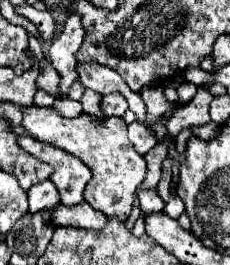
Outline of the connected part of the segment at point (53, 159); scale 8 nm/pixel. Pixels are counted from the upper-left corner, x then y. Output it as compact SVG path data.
M31 136L17 138L17 144L23 150L35 154L39 160L57 168L57 178L51 178L51 180L57 186L63 204L75 206L83 202L83 188L91 178L91 170L77 156L61 148L51 148L51 144L43 144Z

